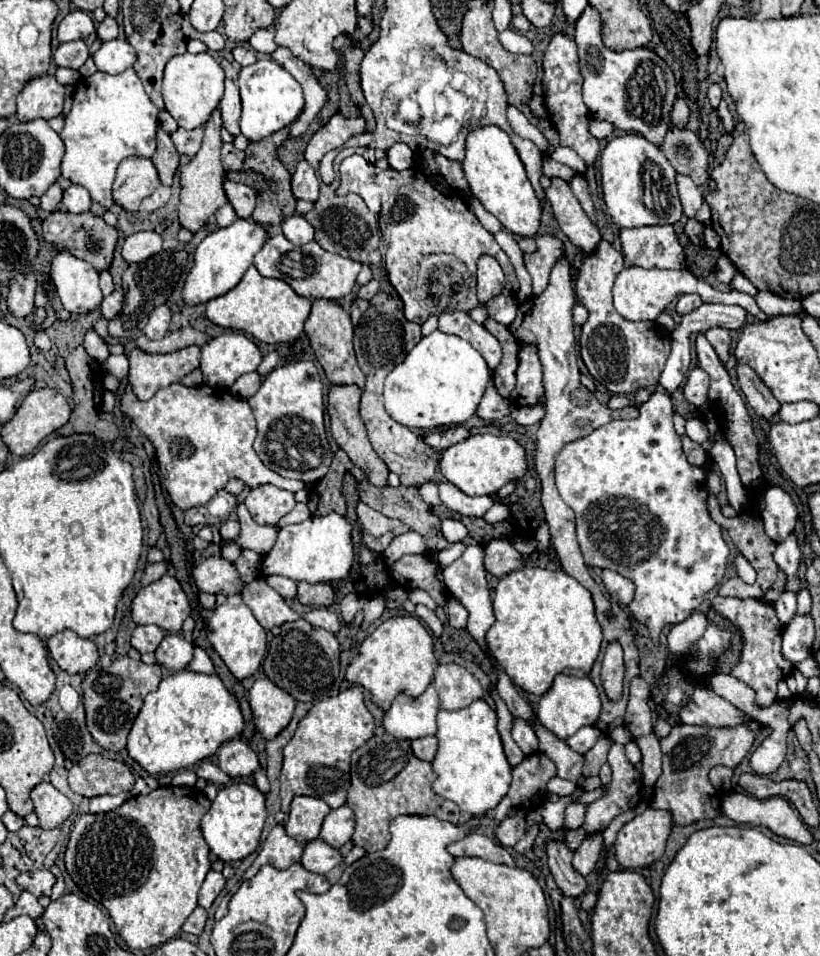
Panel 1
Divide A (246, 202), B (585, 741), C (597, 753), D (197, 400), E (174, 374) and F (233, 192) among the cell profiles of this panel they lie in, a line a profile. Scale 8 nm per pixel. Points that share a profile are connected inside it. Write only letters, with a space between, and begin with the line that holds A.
A F
B
C
D
E

